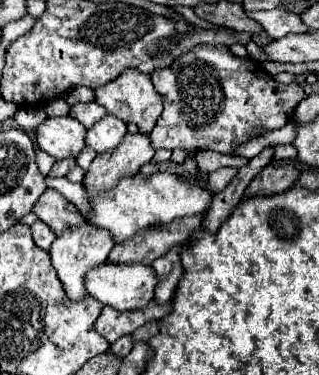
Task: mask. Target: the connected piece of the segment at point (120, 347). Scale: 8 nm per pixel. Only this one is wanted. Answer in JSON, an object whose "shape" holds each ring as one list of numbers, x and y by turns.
{"shape":[[123,335,123,337,119,337,113,345,111,345,111,351,113,353,117,353,117,355,121,355,121,357,125,357,131,349,133,349,133,337,131,335]]}

